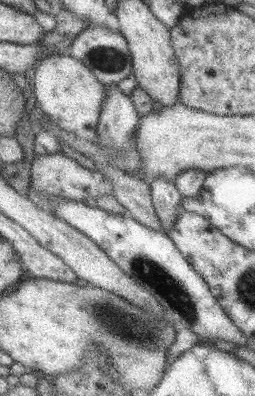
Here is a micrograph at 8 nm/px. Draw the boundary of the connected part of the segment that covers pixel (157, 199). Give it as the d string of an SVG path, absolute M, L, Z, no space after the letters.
M155 177L149 181L151 187L151 197L153 205L162 228L166 233L176 224L176 218L180 214L183 196L178 192L178 188L165 177Z

